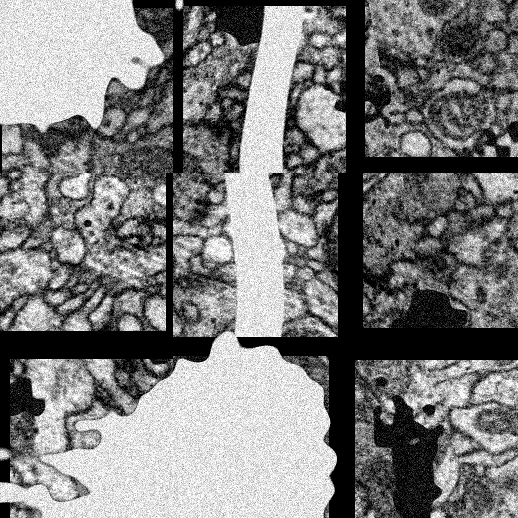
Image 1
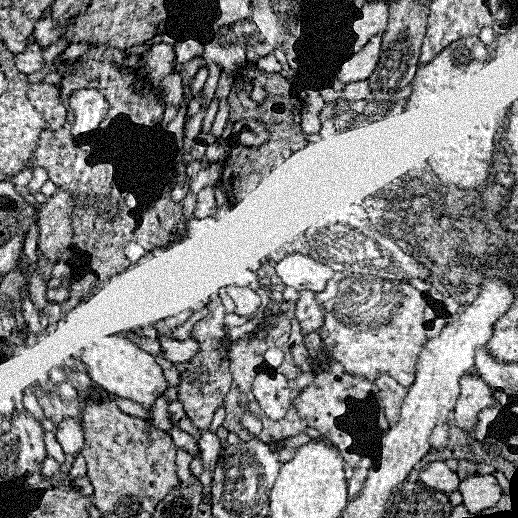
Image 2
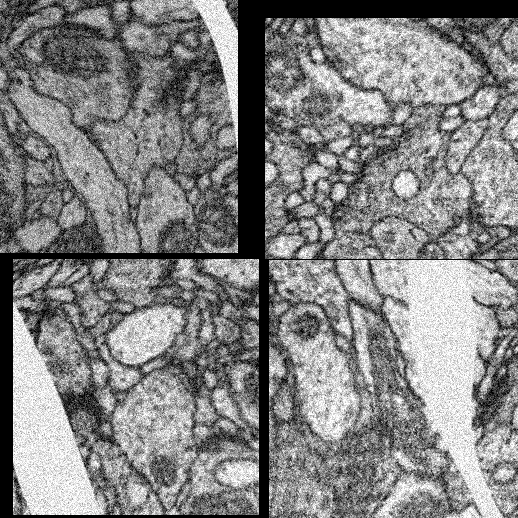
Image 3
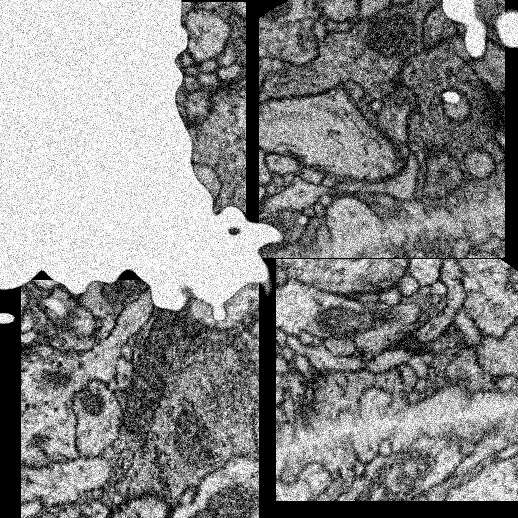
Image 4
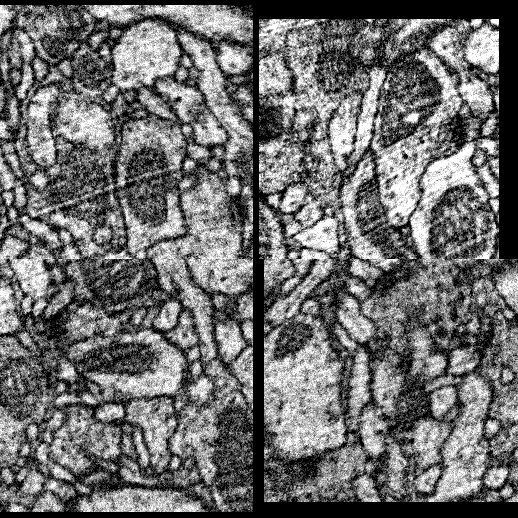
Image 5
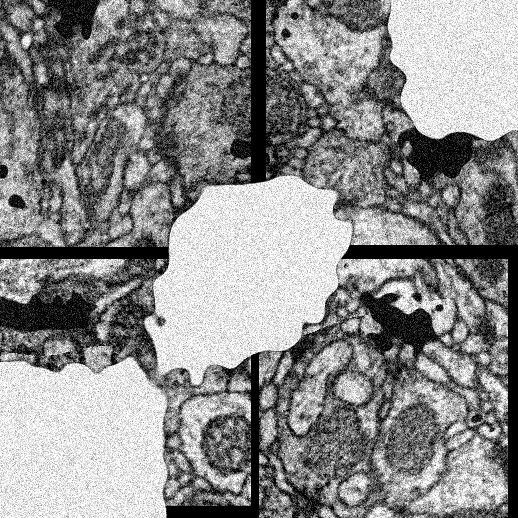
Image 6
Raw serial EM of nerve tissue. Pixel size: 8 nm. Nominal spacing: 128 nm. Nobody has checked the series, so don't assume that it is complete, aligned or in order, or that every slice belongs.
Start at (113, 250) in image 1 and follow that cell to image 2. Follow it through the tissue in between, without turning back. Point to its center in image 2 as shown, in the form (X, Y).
(212, 175)

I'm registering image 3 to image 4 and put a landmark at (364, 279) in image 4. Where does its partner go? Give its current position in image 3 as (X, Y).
(346, 58)

